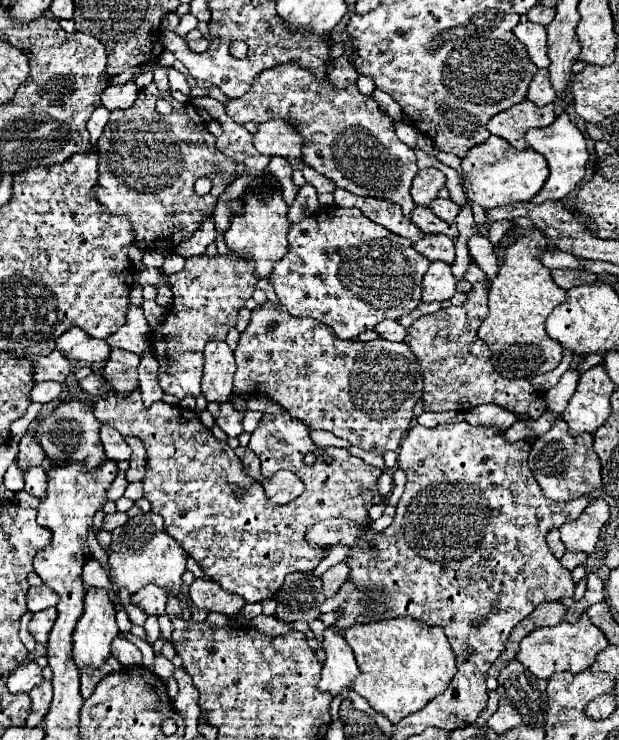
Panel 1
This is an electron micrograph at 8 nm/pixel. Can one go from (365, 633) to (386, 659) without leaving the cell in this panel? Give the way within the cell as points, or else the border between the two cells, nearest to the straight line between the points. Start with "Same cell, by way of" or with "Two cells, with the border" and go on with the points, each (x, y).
Same cell, by way of (378, 646)

